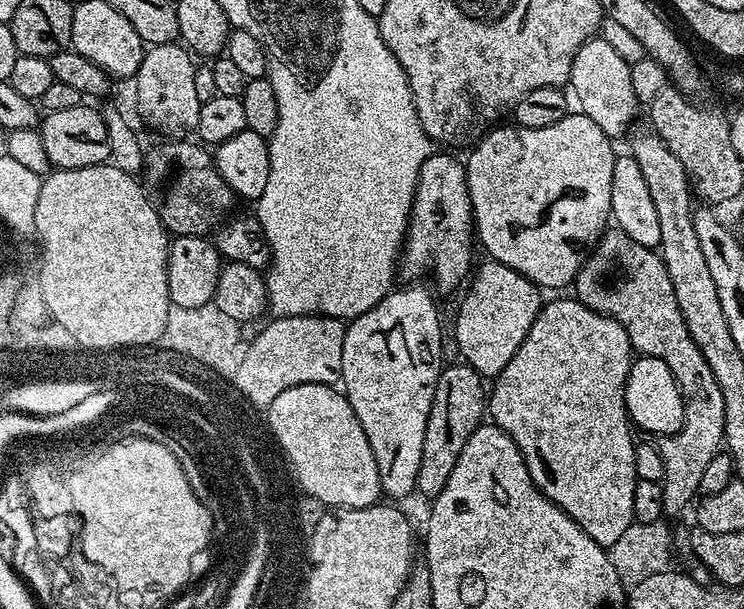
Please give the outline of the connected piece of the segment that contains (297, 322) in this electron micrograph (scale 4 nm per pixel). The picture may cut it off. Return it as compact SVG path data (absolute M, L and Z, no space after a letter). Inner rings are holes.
M279 316L247 341L248 349L234 377L235 391L250 402L270 404L290 386L341 383L345 325L329 316Z

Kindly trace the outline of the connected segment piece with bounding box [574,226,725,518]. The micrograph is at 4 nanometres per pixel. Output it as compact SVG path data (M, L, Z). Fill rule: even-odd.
M609 227L596 241L581 263L580 269L576 271L575 288L575 299L586 304L590 310L618 321L626 330L633 349L645 356L662 358L662 362L670 366L670 374L674 374L678 382L678 390L682 394L684 421L674 435L663 437L659 441L660 464L664 467L664 476L662 475L664 516L671 518L670 516L675 512L682 511L688 503L691 505L697 499L706 465L710 462L710 458L714 458L722 451L725 407L722 406L722 392L718 390L714 372L710 370L710 366L706 366L706 358L702 358L702 350L698 350L694 338L690 338L690 330L686 330L682 310L678 310L678 298L674 298L674 286L670 282L670 274L660 258L659 251L638 246L638 242L634 242L634 238L627 236L621 228Z

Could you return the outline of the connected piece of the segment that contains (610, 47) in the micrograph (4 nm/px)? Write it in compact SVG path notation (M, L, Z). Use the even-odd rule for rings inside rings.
M592 37L579 48L571 63L568 86L574 92L572 96L575 105L577 102L579 106L579 113L590 118L609 139L618 140L631 129L630 124L640 110L640 103L631 85L629 59L625 59L610 41L602 37Z

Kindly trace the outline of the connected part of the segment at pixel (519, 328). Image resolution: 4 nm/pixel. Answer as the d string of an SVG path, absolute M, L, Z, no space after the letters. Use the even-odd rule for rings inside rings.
M486 260L475 269L467 288L454 322L459 357L481 376L494 378L510 362L529 333L542 307L542 292L524 275L493 260Z

